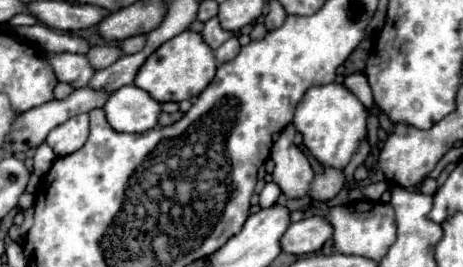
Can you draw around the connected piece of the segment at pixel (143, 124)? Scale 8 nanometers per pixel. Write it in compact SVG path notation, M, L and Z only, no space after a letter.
M126 85L110 93L102 109L106 113L106 121L118 133L142 133L154 129L160 115L160 103L134 85Z

